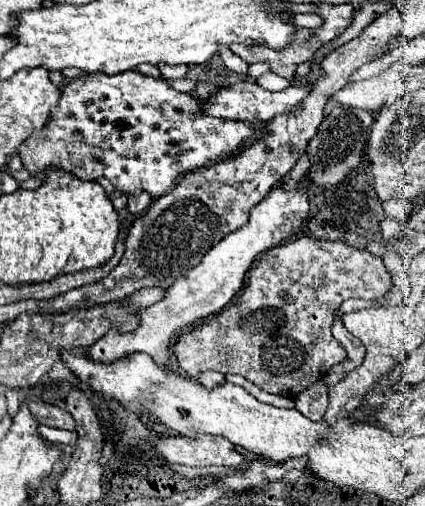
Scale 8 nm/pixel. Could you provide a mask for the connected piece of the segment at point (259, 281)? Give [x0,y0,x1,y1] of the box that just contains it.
[175,238,391,398]

